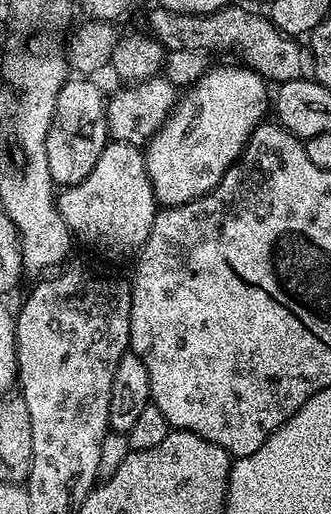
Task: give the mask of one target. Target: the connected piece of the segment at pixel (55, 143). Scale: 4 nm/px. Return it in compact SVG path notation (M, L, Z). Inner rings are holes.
M93 79L73 80L66 80L65 86L59 91L55 103L55 115L47 135L49 170L53 184L57 187L83 183L83 179L87 179L87 175L91 175L91 167L95 167L95 163L99 163L99 155L103 155L106 144L110 140L106 94L101 94L100 87L93 82Z

